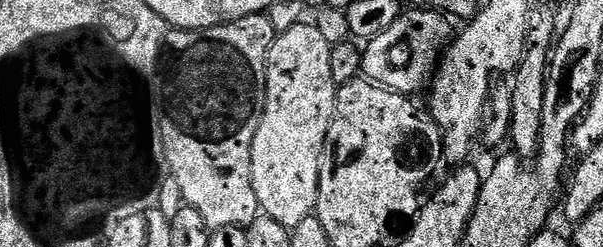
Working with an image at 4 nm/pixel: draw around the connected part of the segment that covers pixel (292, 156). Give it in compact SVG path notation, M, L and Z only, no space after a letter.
M297 22L286 32L280 32L270 41L270 47L266 49L266 62L264 65L264 92L266 88L266 105L261 105L260 115L256 120L256 127L253 129L252 135L249 137L250 158L248 165L250 167L250 188L256 196L256 202L260 209L261 215L267 216L269 220L275 220L282 228L293 230L296 226L300 226L300 222L304 222L311 213L314 212L314 202L318 197L318 166L320 163L320 153L324 148L324 141L328 136L328 121L332 116L332 105L334 102L335 85L330 79L330 48L327 42L314 29L313 23Z

